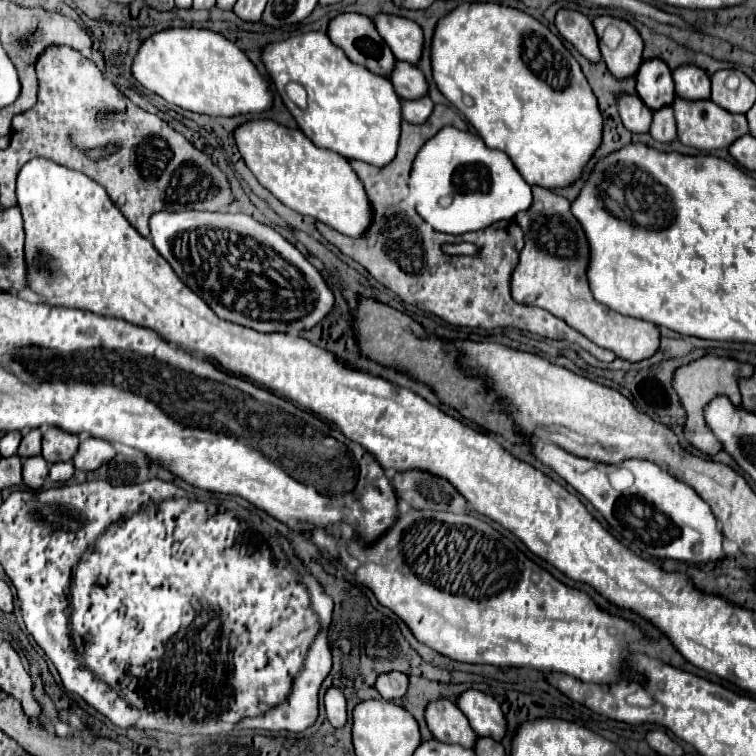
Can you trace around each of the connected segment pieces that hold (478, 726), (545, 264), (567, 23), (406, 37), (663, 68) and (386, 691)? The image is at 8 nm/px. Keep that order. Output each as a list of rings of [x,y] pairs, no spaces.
[[[466,690],[458,696],[456,704],[464,712],[472,730],[478,736],[490,736],[494,740],[502,740],[506,732],[506,720],[500,710],[500,704],[492,696],[480,690]]]
[[[532,186],[532,192],[532,206],[516,216],[518,226],[524,230],[524,248],[510,276],[512,298],[520,304],[548,310],[594,344],[612,350],[618,358],[628,362],[650,358],[658,350],[658,328],[646,320],[622,316],[594,300],[586,280],[588,242],[582,226],[570,212],[570,202],[542,186]]]
[[[562,8],[556,14],[554,20],[558,32],[590,62],[600,60],[600,50],[598,50],[598,36],[594,32],[594,26],[588,16],[584,16],[578,10],[568,10]]]
[[[382,12],[376,14],[372,20],[374,20],[378,34],[390,46],[392,54],[398,60],[406,60],[410,64],[416,64],[420,60],[424,36],[416,22],[412,22],[404,16],[382,14]]]
[[[644,60],[636,74],[636,92],[646,106],[658,110],[674,100],[674,82],[670,68],[662,60]]]
[[[384,672],[376,678],[376,690],[384,700],[402,698],[408,690],[408,676],[404,672]]]

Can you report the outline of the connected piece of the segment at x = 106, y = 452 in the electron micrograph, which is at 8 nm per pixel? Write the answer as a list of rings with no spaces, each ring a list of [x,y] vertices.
[[[90,436],[88,440],[80,444],[76,456],[72,458],[72,464],[74,468],[88,472],[88,470],[96,470],[98,466],[110,462],[114,456],[116,456],[116,448],[110,442]]]

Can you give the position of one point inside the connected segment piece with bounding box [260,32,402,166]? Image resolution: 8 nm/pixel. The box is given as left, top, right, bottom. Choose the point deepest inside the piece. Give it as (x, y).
(352, 111)

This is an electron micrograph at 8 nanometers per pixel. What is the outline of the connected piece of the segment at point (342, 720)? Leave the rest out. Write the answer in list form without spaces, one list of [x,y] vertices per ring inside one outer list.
[[[328,688],[324,694],[324,706],[326,706],[326,718],[334,728],[340,728],[346,724],[346,698],[338,688]]]

